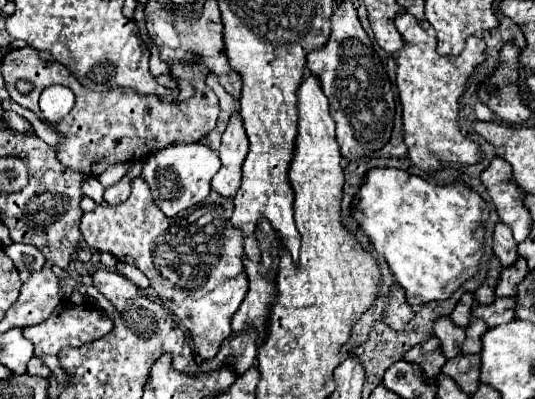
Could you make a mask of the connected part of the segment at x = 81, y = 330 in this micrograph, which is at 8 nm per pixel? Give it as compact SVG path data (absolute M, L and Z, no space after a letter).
M66 303L66 305L62 305L62 309L58 307L44 323L26 327L24 335L34 343L34 355L46 357L46 355L58 355L64 347L82 347L86 343L92 343L92 341L104 337L106 333L110 333L112 325L114 323L104 313L104 309L100 309L96 305Z

